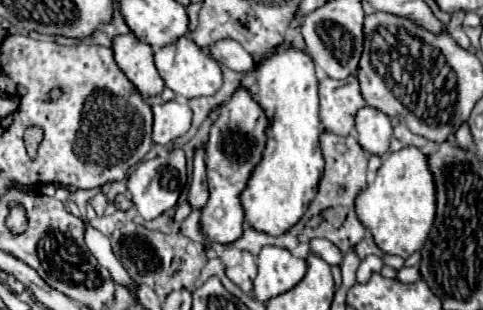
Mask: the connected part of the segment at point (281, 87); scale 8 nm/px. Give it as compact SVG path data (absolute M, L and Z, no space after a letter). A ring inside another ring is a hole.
M292 45L278 51L258 67L250 93L268 117L268 131L264 155L252 169L252 175L240 193L240 203L244 207L246 225L260 233L280 237L304 215L310 201L316 197L316 187L324 171L318 143L318 81L312 57Z

